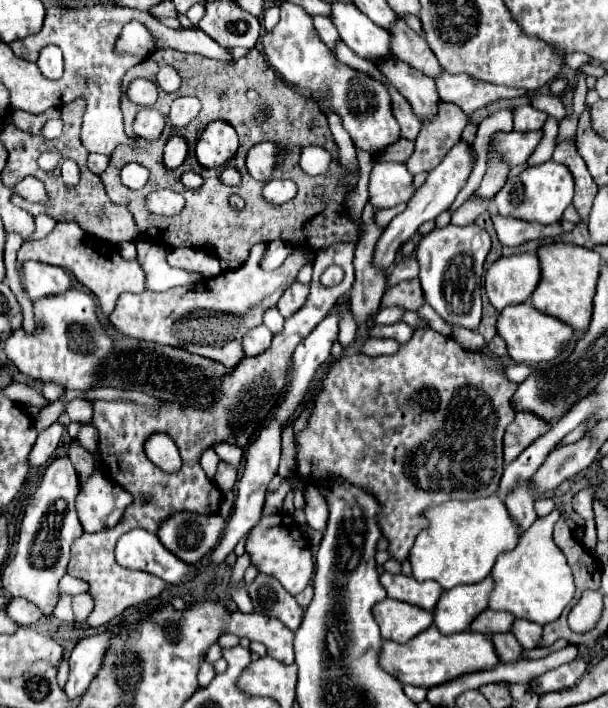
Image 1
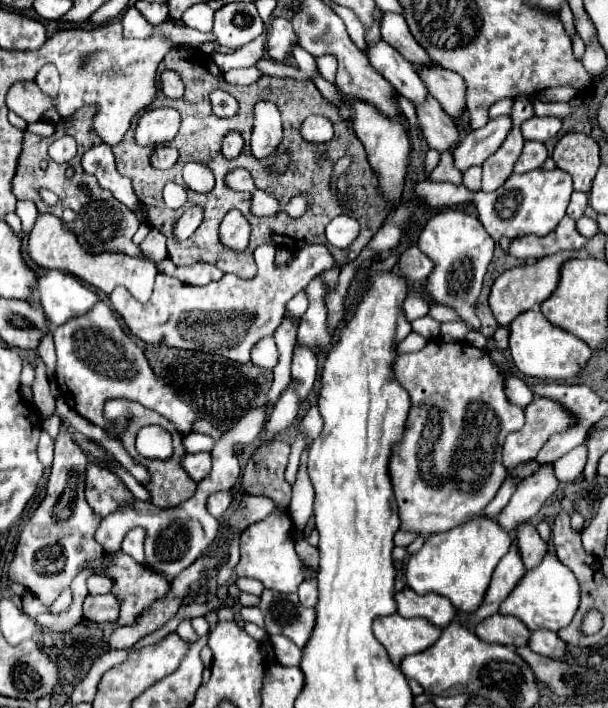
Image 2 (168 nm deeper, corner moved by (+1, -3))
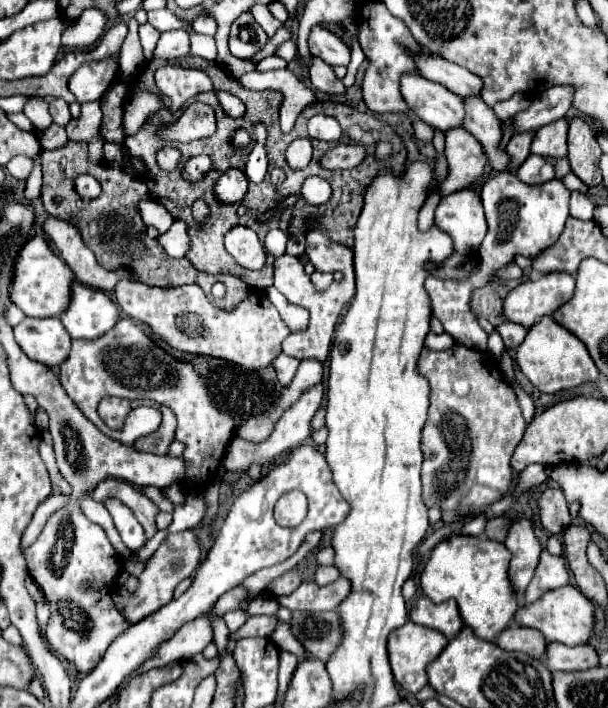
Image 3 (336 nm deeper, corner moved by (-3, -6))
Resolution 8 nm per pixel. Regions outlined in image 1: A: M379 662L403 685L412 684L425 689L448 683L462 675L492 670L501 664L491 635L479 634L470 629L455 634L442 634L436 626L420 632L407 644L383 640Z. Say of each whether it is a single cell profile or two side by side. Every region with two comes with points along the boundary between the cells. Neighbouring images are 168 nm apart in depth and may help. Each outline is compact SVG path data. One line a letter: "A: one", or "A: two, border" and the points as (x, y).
A: one

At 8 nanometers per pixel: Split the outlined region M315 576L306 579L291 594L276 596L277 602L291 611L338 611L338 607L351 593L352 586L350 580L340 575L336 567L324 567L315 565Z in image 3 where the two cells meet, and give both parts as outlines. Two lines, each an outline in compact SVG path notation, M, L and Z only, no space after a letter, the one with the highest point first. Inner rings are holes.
M315 565L313 568L315 569L315 576L312 576L312 579L318 586L325 587L332 584L332 582L335 582L340 575L340 572L336 567Z
M341 575L325 587L318 586L313 579L306 579L293 593L276 596L276 599L291 611L338 611L351 589L350 580Z

